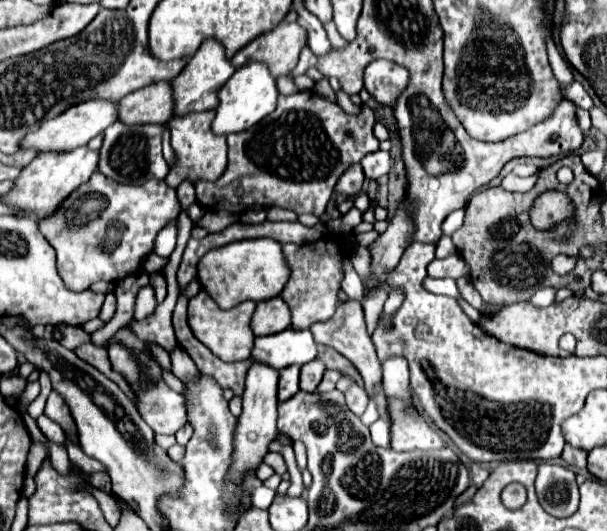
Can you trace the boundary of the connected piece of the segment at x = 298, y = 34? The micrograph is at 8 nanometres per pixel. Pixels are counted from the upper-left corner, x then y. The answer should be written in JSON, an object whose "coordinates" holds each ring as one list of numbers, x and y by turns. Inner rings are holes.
{"coordinates":[[280,23,266,35,256,37,244,49,232,57,232,65,238,69,250,61,266,63,274,77,290,75,298,63,298,55,306,45,306,31,296,23]]}

